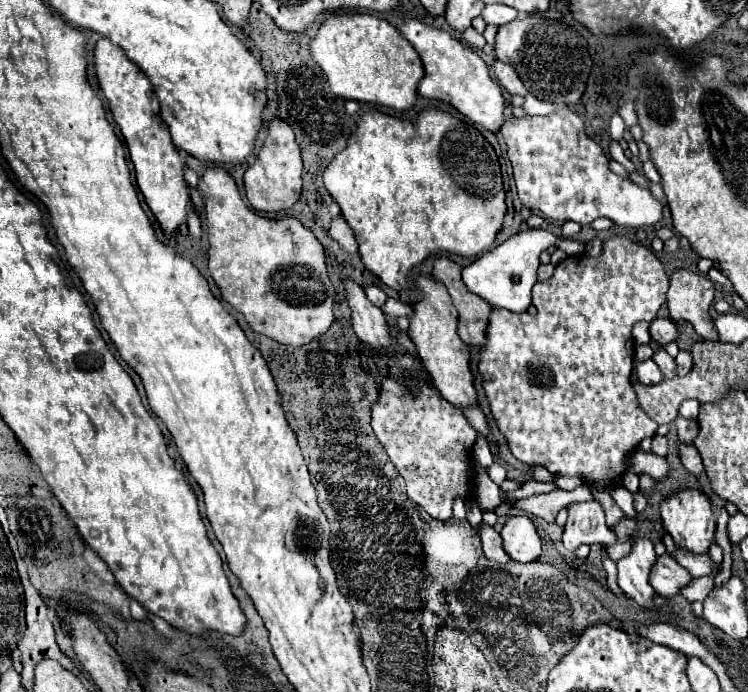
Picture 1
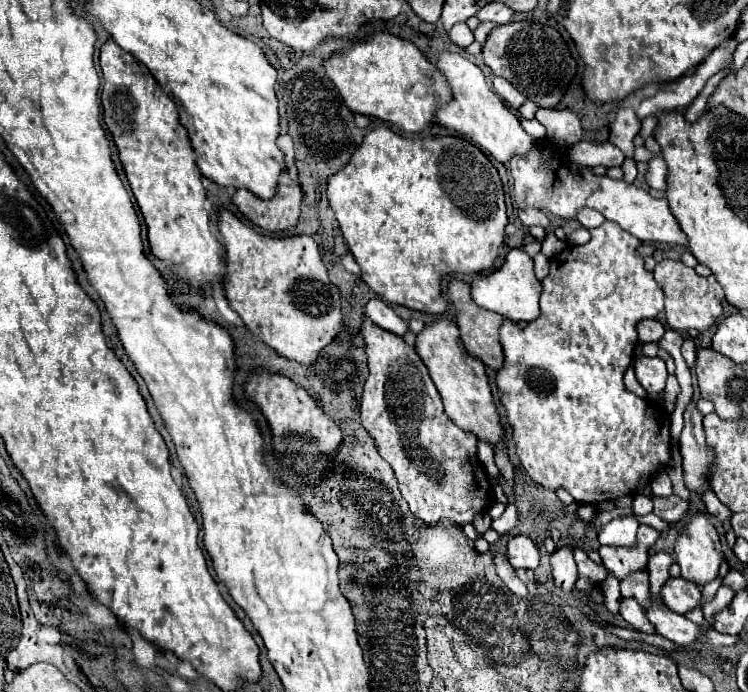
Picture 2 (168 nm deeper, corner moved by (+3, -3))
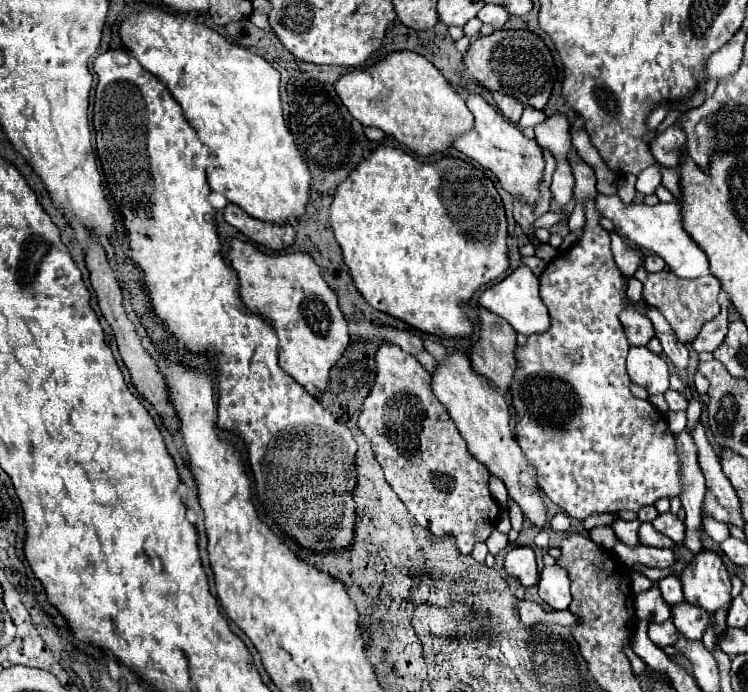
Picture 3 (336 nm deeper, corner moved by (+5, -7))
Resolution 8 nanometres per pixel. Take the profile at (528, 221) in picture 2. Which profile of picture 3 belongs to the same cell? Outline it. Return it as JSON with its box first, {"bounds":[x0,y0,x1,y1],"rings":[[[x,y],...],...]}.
{"bounds":[533,211,567,229],"rings":[[[549,211],[549,213],[545,213],[543,217],[539,217],[537,221],[535,221],[535,227],[533,229],[537,229],[537,227],[545,227],[545,229],[549,229],[549,227],[553,227],[555,223],[561,223],[561,221],[567,221],[567,215],[563,213],[563,211]]]}

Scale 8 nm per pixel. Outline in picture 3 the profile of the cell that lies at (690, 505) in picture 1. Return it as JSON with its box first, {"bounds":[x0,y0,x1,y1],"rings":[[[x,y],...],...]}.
{"bounds":[681,551,731,615],"rings":[[[701,551],[681,573],[685,601],[715,615],[719,609],[731,605],[731,579],[721,561],[713,551]]]}

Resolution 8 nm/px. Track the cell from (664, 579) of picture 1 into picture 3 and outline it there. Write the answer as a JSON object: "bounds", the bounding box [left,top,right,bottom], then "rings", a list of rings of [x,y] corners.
{"bounds":[671,603,713,641],"rings":[[[679,603],[671,607],[671,619],[679,633],[689,641],[701,641],[705,629],[713,623],[707,611],[689,603]]]}

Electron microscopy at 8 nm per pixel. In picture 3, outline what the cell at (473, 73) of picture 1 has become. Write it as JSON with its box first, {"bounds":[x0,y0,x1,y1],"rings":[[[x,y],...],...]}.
{"bounds":[455,91,545,205],"rings":[[[461,91],[461,95],[465,97],[465,103],[475,117],[475,127],[455,141],[455,149],[459,149],[471,161],[479,163],[483,169],[491,171],[507,193],[519,197],[527,205],[535,205],[541,197],[539,185],[545,169],[543,149],[539,143],[535,139],[527,139],[515,123],[501,117],[501,113],[497,113],[479,93]]]}

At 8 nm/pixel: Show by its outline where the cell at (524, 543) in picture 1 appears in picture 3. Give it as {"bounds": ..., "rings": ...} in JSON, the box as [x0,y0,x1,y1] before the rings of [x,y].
{"bounds":[505,547,539,589],"rings":[[[513,547],[505,557],[505,571],[511,577],[517,577],[525,589],[537,585],[539,571],[537,571],[533,549],[531,547]]]}

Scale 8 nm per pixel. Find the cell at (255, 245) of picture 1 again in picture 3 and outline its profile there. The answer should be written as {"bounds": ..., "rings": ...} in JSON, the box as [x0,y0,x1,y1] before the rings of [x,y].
{"bounds":[229,239,349,393],"rings":[[[239,239],[231,241],[229,261],[239,275],[239,293],[245,307],[271,321],[277,331],[279,365],[299,385],[325,393],[331,367],[349,347],[349,329],[337,305],[337,295],[323,281],[315,261],[307,253],[265,255]]]}

